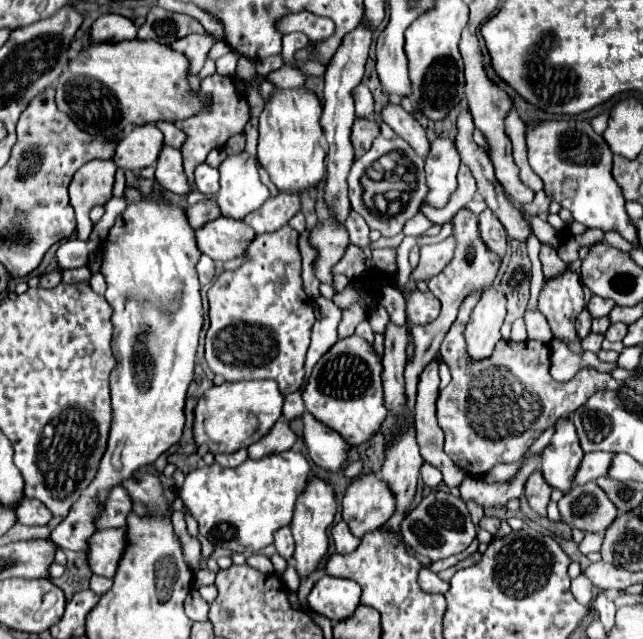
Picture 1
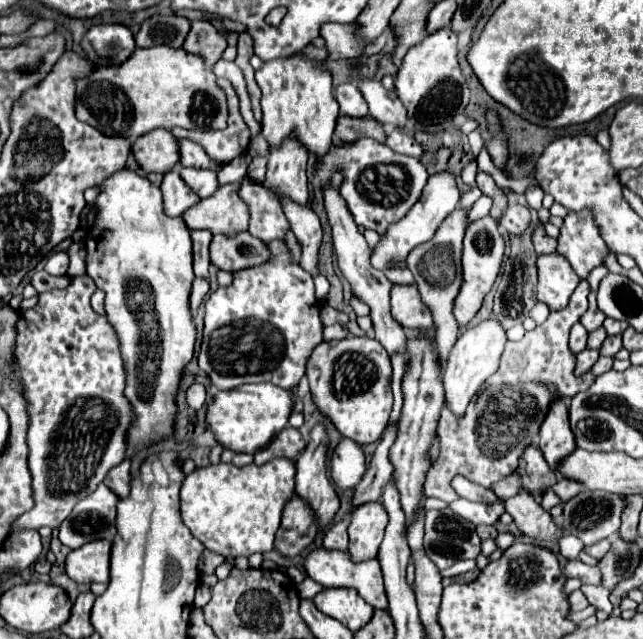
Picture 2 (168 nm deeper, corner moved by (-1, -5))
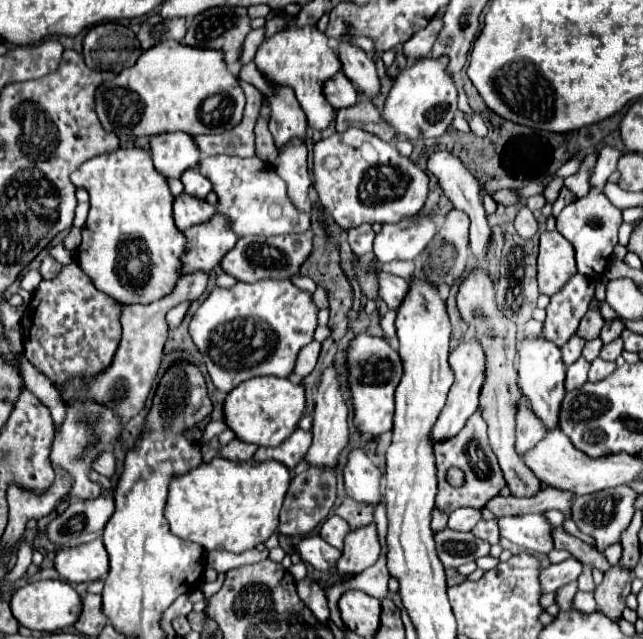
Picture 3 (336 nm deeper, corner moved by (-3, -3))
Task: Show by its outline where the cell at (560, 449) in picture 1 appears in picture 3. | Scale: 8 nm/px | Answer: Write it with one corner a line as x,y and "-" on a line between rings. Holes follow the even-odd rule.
524,338
518,344
518,372
520,380
518,386
520,390
528,396
532,410
536,416
546,424
546,428
558,426
558,412
560,412
560,402
566,394
564,390
564,378
566,378
566,366
562,362
562,352
554,342
546,342
544,338

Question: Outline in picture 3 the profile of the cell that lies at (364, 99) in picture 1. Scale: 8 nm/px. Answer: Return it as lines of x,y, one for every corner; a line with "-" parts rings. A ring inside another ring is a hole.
338,72
332,78
328,78
328,82
324,82
324,98
328,98
334,110
340,110
356,104
358,94
352,82
346,78
346,74

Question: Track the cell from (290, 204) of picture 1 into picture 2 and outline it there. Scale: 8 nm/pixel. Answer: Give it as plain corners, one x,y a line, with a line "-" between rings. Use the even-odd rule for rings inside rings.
288,138
278,150
270,150
268,172
262,186
270,190
276,198
286,196
296,204
306,204
306,166
306,150
294,138

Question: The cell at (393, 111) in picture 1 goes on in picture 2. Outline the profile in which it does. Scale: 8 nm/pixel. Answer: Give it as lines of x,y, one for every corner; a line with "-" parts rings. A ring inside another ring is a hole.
374,80
358,82
358,88
360,88
362,96
366,98
366,102
370,106
370,116
374,120
392,122
400,128
406,124
406,108
398,100
396,92
386,90
380,82
374,82

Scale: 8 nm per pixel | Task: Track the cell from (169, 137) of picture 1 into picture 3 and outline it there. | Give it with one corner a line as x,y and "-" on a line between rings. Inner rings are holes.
210,156
200,162
198,170
212,182
212,190
218,196
216,208
222,216
228,218
230,228
236,236
276,236
306,232
310,228
310,214
300,212
292,204
286,192
286,182
274,172
270,164
266,168
266,162
262,162
258,156

